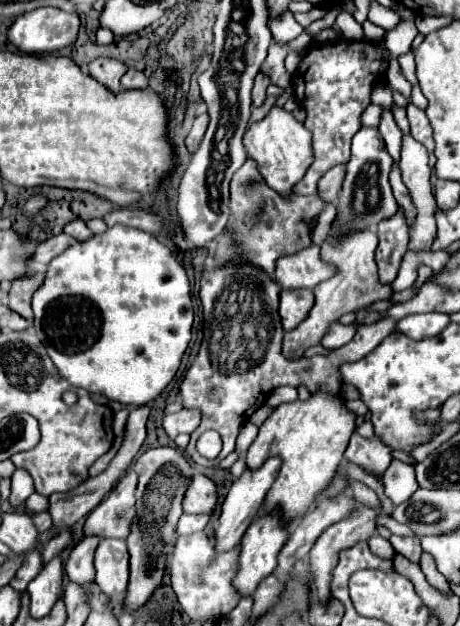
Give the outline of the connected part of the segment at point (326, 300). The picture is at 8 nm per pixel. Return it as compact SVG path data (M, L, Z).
M371 230L353 232L351 236L345 236L343 240L339 240L335 246L331 246L329 240L325 244L321 244L321 260L327 264L333 264L337 268L337 272L333 274L333 278L329 278L313 288L315 304L309 310L307 318L299 324L299 328L285 332L285 338L283 338L283 356L285 358L289 358L289 360L303 358L305 350L321 344L321 338L325 336L329 326L335 324L343 314L359 312L361 308L367 308L373 302L387 300L391 296L391 286L379 284L375 260L369 258L369 256L373 256L375 248L377 248L377 236Z

